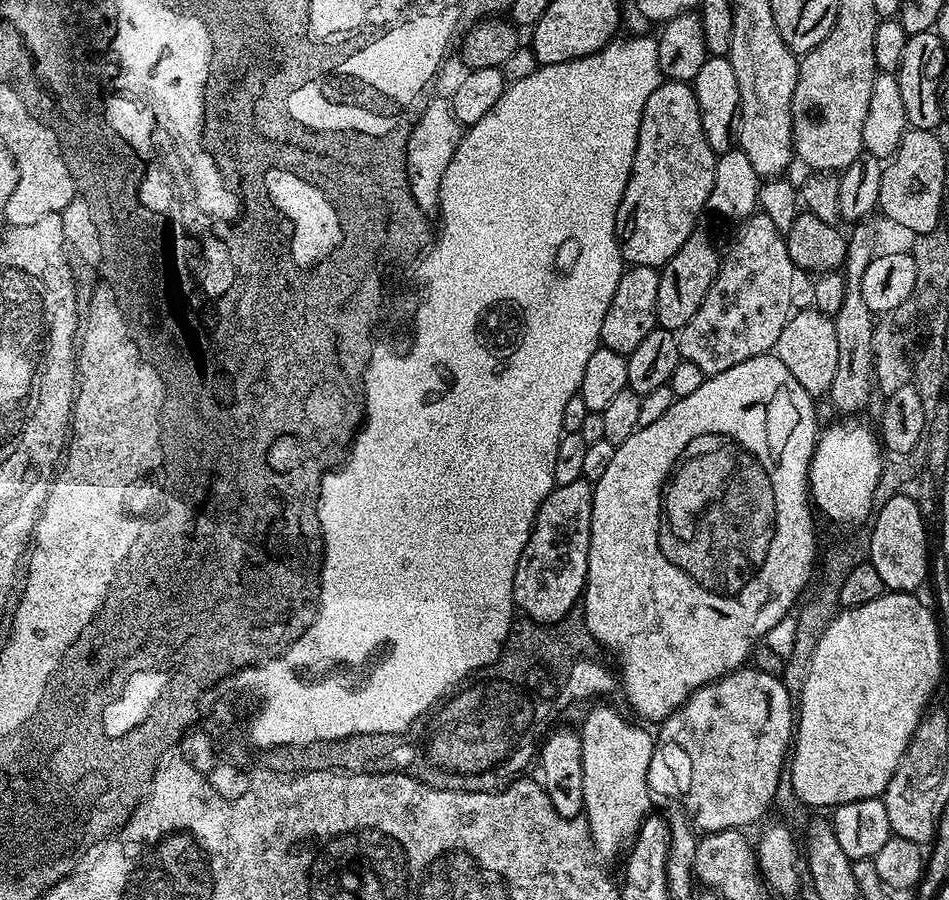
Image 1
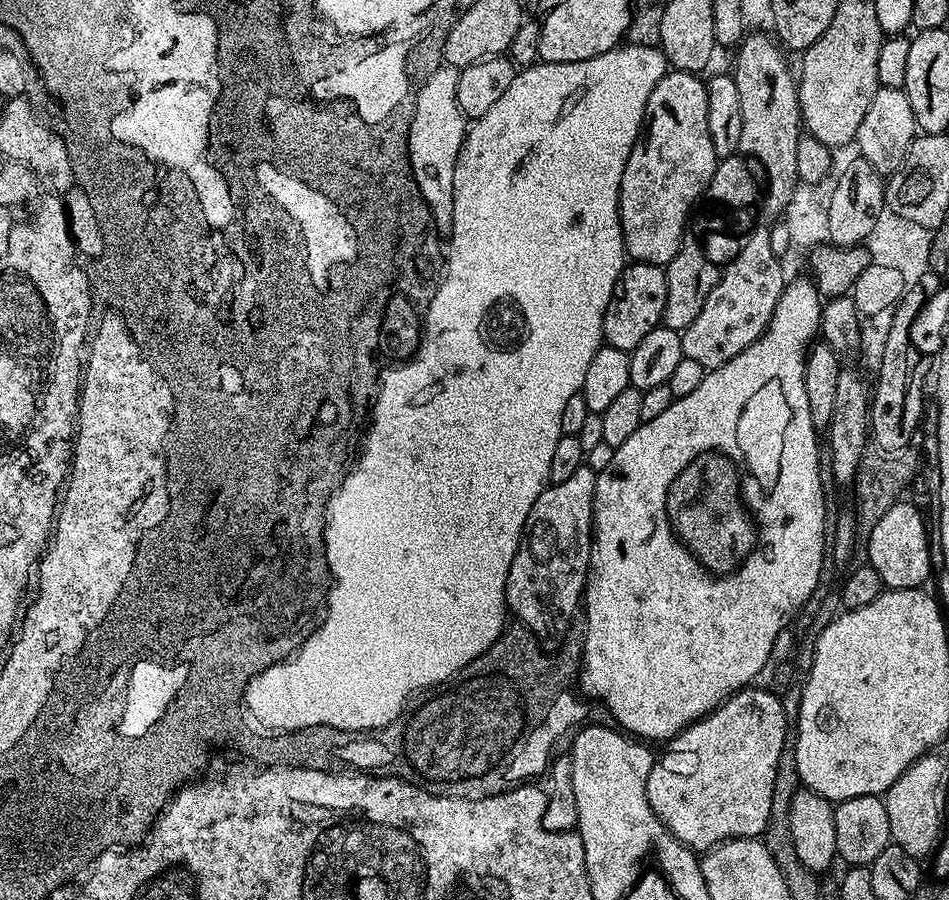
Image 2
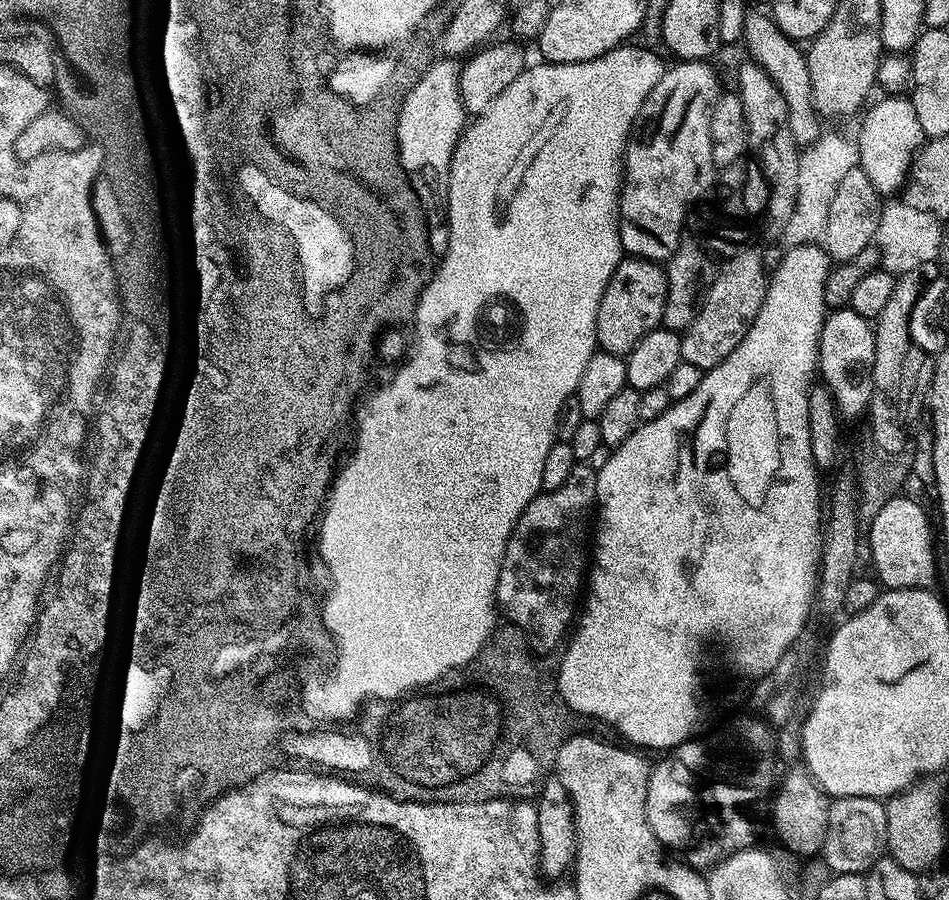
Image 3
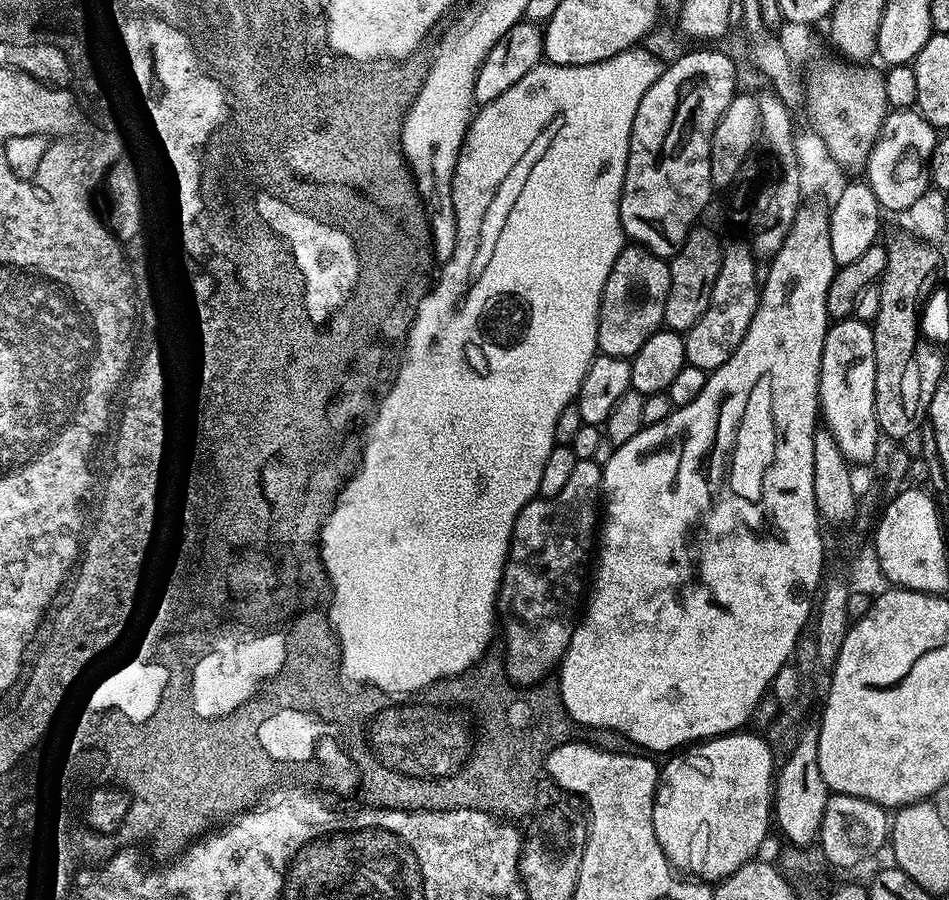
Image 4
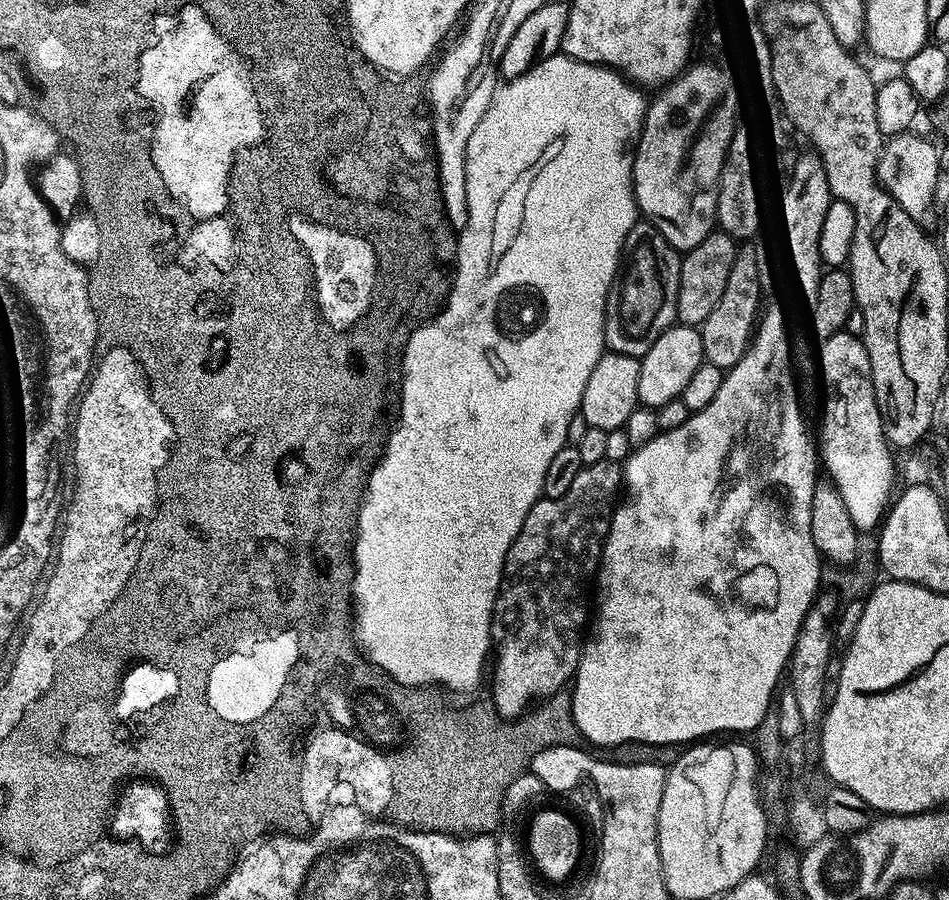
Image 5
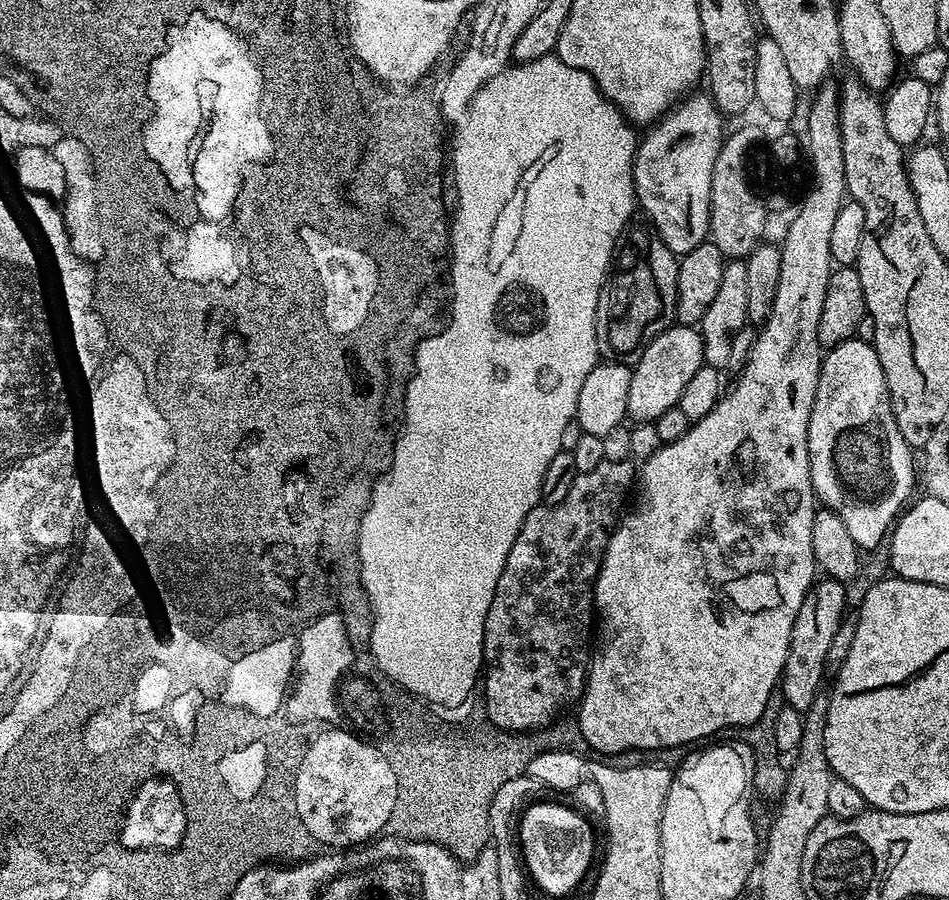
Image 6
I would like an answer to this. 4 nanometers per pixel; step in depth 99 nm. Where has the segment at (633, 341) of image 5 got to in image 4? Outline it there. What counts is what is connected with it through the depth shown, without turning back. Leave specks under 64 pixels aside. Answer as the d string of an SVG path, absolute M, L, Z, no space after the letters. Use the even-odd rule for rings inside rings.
M635 242L620 251L600 296L596 347L603 355L631 358L638 350L642 350L642 346L655 332L661 331L666 298L670 294L668 265L669 261L665 257L655 256L650 249Z

